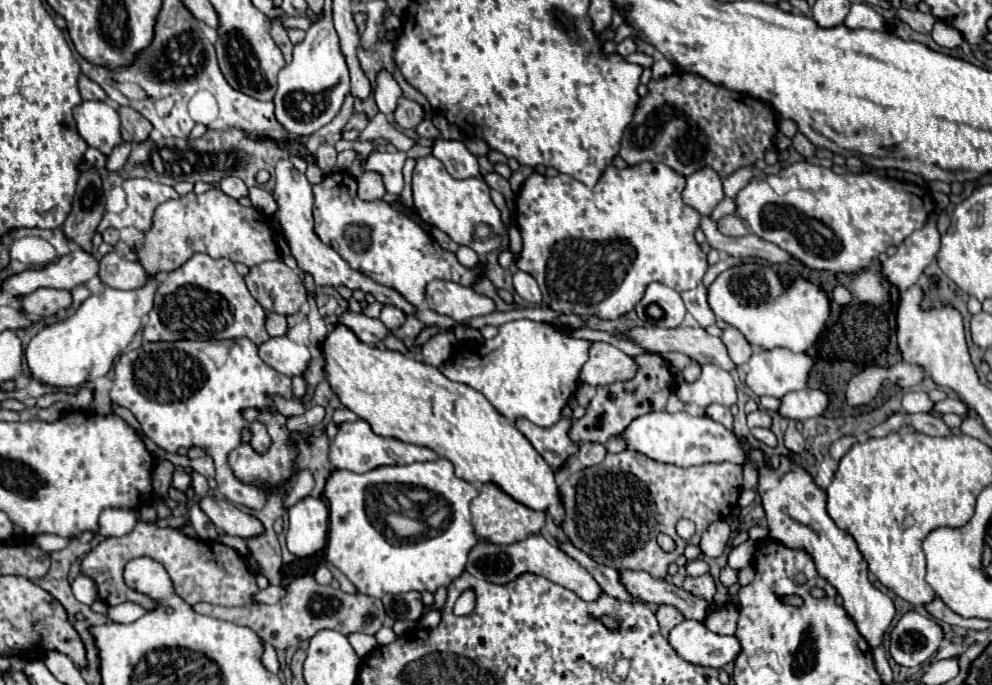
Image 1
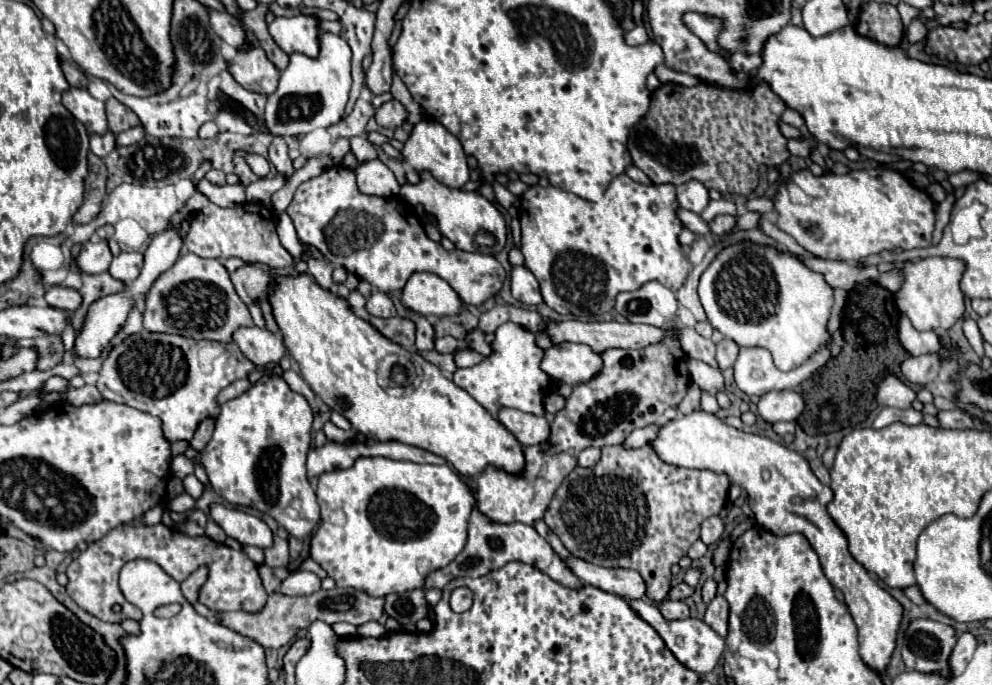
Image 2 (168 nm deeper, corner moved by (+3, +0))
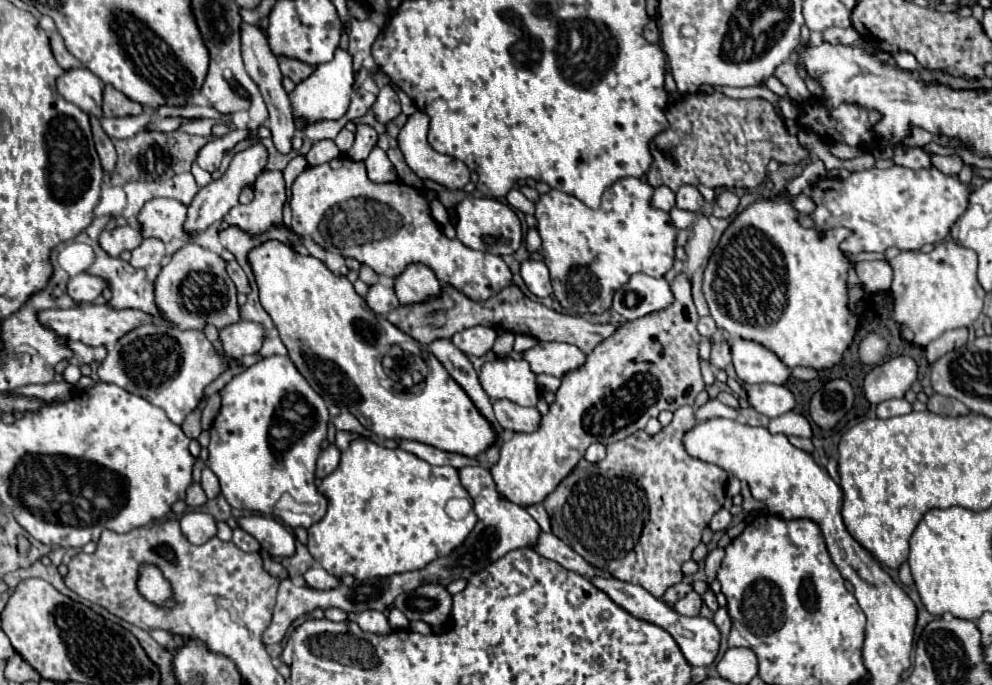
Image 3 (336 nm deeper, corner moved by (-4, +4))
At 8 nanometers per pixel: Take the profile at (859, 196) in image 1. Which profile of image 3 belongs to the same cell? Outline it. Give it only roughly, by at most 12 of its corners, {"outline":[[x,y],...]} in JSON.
{"outline":[[935,167],[811,185],[839,247],[919,251],[947,237],[969,185]]}

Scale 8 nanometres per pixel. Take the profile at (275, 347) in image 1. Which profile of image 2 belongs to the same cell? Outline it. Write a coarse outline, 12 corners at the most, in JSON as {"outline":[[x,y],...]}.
{"outline":[[240,327],[232,341],[254,365],[280,361],[282,339],[268,329]]}

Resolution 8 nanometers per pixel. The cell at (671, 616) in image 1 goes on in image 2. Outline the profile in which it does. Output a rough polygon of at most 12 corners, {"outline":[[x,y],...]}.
{"outline":[[662,601],[660,611],[668,621],[686,619],[684,601]]}

